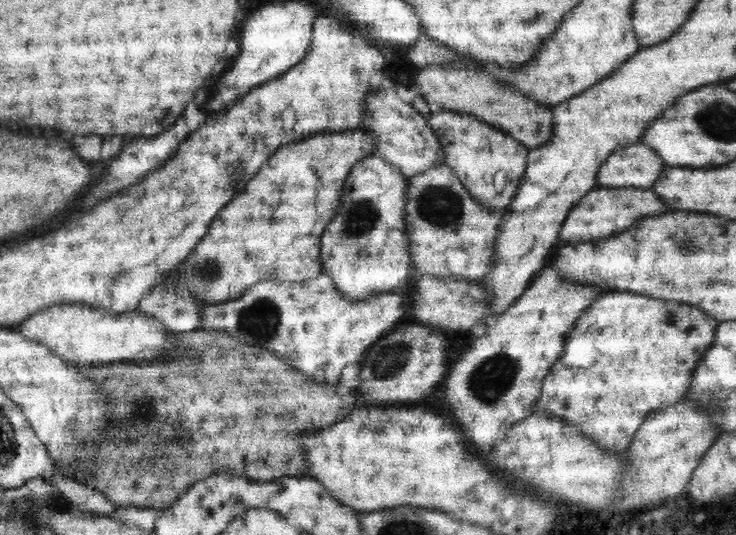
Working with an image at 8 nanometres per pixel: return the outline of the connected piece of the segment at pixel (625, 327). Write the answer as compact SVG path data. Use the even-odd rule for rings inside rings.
M626 291L606 292L580 314L575 324L564 344L563 354L542 380L534 413L560 417L566 425L576 426L608 453L628 449L648 413L684 399L692 374L700 358L712 346L718 326L714 318L686 303L626 294Z

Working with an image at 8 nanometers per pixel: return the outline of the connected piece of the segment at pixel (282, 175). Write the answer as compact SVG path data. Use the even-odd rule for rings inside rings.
M358 126L355 129L322 131L300 142L280 146L246 182L245 190L235 196L211 222L208 232L200 239L186 260L170 270L161 284L181 285L184 281L190 293L206 305L228 302L240 298L245 290L257 282L278 280L302 282L323 273L320 260L320 242L328 223L336 217L344 180L356 162L374 153L372 133Z

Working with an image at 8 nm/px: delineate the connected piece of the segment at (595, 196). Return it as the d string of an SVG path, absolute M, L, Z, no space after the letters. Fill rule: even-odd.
M597 186L588 191L580 202L576 202L573 210L565 218L559 234L559 246L562 242L590 242L600 238L610 238L614 234L622 234L642 218L656 217L666 212L666 204L658 198L654 190L642 190L636 187L612 188Z

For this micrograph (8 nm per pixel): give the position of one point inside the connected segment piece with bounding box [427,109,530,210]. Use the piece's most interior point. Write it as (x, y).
(476, 151)

